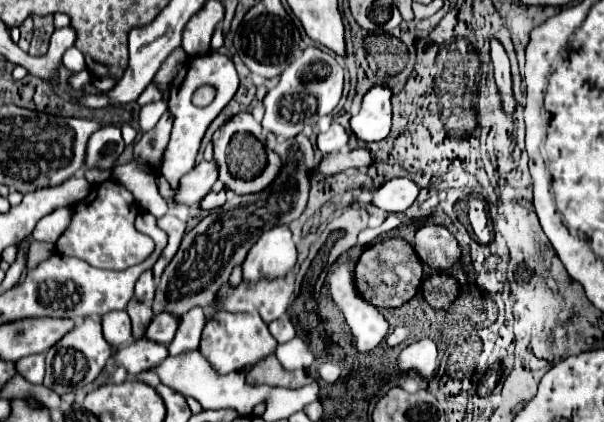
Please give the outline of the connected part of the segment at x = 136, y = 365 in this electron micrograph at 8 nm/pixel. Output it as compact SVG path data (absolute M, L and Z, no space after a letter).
M142 339L142 341L130 341L130 345L124 345L122 349L116 349L112 353L112 359L118 361L128 371L128 379L138 377L140 373L148 371L150 367L164 361L168 355L166 345Z

